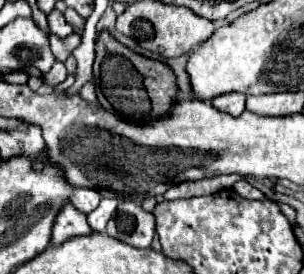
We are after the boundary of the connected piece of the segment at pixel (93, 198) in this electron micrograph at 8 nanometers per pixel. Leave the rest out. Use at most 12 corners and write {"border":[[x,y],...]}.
{"border":[[76,189],[70,201],[80,213],[88,213],[100,203],[94,189]]}

